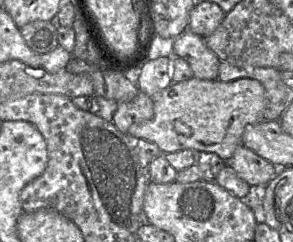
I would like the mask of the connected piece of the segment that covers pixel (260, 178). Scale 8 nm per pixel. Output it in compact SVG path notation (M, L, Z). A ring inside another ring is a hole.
M239 146L226 162L252 188L263 188L276 175L276 167L245 146Z

